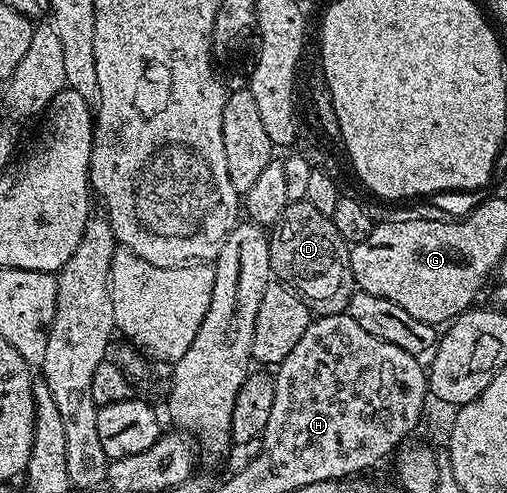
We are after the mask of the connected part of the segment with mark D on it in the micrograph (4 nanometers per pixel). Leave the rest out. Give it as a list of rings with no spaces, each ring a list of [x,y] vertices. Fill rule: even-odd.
[[[289,201],[271,228],[268,248],[273,276],[292,288],[309,312],[317,316],[347,312],[352,292],[357,290],[350,265],[352,252],[329,216],[318,213],[306,201]]]

